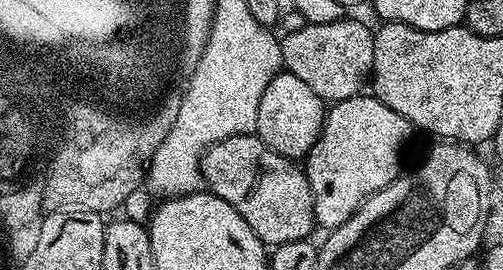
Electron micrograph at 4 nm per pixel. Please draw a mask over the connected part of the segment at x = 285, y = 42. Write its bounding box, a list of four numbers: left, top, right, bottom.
[279,18,374,102]

